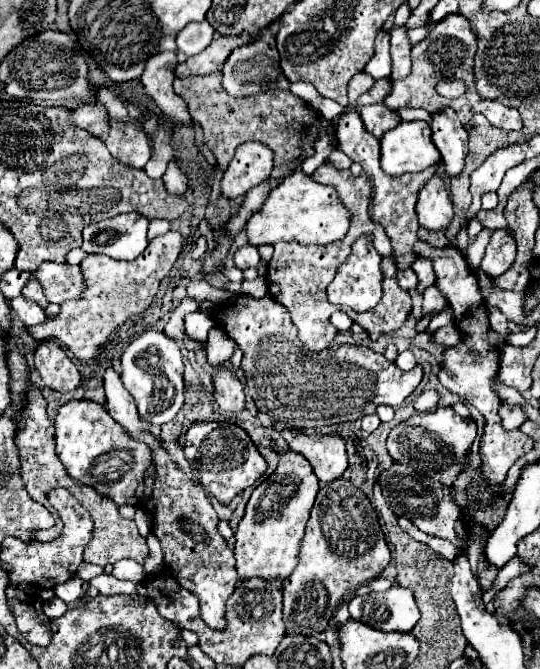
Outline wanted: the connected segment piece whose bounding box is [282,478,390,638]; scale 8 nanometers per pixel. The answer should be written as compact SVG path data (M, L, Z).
M344 478L320 488L300 544L298 566L290 578L282 582L282 620L286 630L292 634L322 638L342 596L348 590L380 576L388 562L390 550L368 496Z

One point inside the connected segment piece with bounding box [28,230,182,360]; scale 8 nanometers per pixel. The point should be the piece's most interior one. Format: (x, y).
(116, 289)

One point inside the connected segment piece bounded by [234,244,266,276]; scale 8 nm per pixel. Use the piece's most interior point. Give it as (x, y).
(247, 257)

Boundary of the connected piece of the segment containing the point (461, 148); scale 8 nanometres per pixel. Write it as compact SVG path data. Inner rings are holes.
M444 108L432 114L432 140L440 150L442 164L450 178L458 176L464 168L464 158L468 152L468 132L464 130L462 122L458 120L452 108Z

